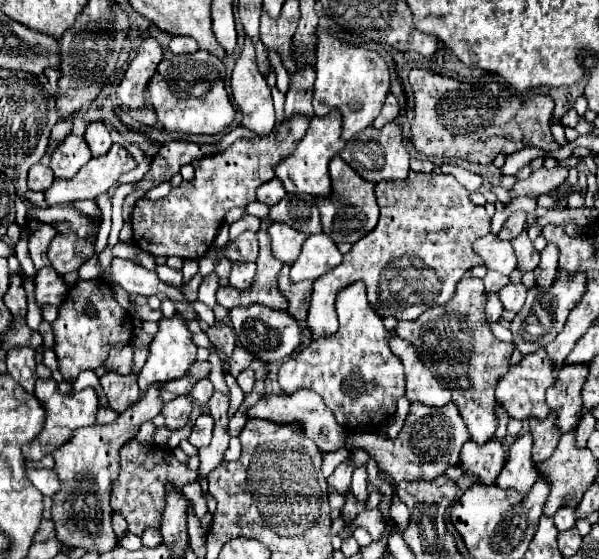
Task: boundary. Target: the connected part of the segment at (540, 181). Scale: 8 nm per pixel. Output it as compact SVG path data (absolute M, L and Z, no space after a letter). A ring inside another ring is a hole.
M539 168L537 172L533 172L527 180L517 180L515 186L511 188L511 198L519 198L519 196L531 196L537 198L541 194L549 194L553 188L557 188L559 184L563 184L567 180L569 170L567 168Z

